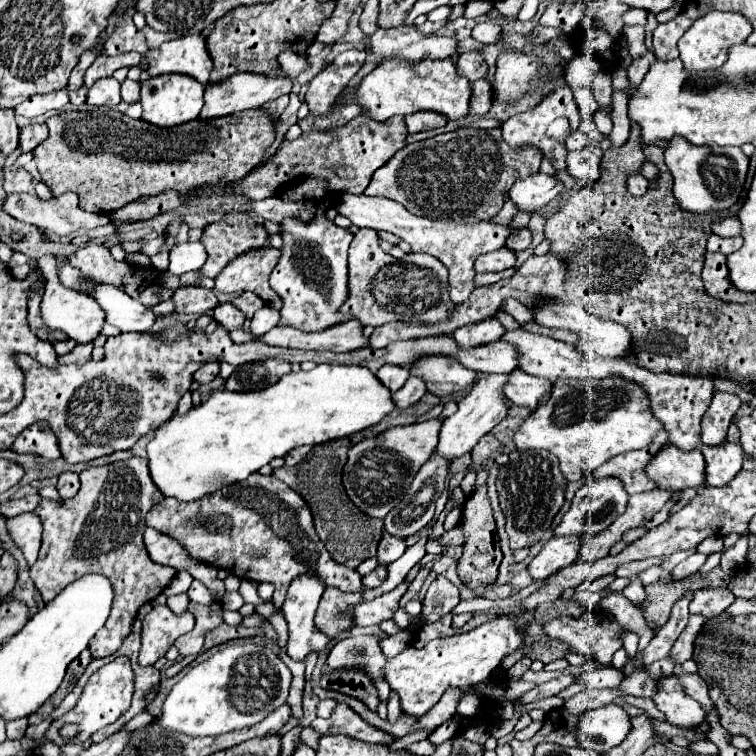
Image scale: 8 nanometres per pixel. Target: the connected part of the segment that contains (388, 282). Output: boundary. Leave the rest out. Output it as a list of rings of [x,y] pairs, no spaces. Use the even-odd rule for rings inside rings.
[[[362,228],[354,234],[348,256],[348,300],[342,304],[340,312],[356,318],[362,326],[378,328],[388,322],[446,322],[456,310],[456,304],[450,300],[446,266],[428,254],[410,252],[406,258],[398,260],[380,248],[376,230]]]

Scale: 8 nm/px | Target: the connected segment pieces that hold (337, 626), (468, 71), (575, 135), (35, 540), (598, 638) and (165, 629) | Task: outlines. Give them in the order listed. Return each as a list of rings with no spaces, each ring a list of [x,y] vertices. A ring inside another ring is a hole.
[[[326,588],[322,594],[322,600],[318,604],[316,610],[316,626],[330,638],[334,638],[338,632],[346,630],[352,626],[352,616],[344,614],[340,616],[338,612],[354,606],[360,602],[360,594],[352,594],[352,592],[342,592],[338,588]]]
[[[464,52],[456,60],[456,72],[458,72],[458,76],[464,76],[466,80],[474,82],[480,78],[486,78],[488,64],[480,56],[480,52]]]
[[[578,130],[578,132],[572,132],[572,134],[566,138],[566,148],[568,148],[568,151],[582,150],[582,148],[588,146],[588,142],[590,142],[588,136]]]
[[[26,512],[26,514],[18,514],[14,518],[8,518],[8,530],[10,530],[14,542],[22,548],[28,564],[32,566],[36,562],[40,546],[42,546],[40,516],[34,512]]]
[[[598,606],[594,610],[586,610],[580,618],[570,618],[570,616],[562,616],[562,618],[554,618],[552,622],[548,622],[544,626],[546,634],[550,638],[558,638],[562,642],[566,642],[570,646],[572,652],[578,652],[578,654],[584,654],[586,658],[594,658],[598,664],[608,664],[614,656],[614,652],[618,648],[622,648],[622,628],[620,624],[606,616]]]
[[[166,604],[154,606],[142,620],[142,650],[138,662],[142,666],[154,664],[168,652],[174,640],[194,628],[194,616],[186,610],[174,614]]]

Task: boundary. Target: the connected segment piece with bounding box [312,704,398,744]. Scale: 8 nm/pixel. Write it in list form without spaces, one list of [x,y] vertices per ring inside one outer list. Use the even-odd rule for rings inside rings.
[[[338,704],[334,714],[328,720],[314,718],[312,728],[322,736],[324,734],[346,734],[346,736],[360,738],[364,742],[376,742],[376,744],[392,744],[392,742],[398,740],[396,736],[392,736],[392,734],[388,734],[388,732],[384,732],[380,728],[370,726],[348,704]]]

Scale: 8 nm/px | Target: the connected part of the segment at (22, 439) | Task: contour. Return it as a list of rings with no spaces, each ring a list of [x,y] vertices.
[[[36,422],[28,426],[12,444],[12,450],[18,452],[34,452],[44,458],[58,458],[60,456],[60,446],[58,446],[58,436],[52,432],[48,422]]]

